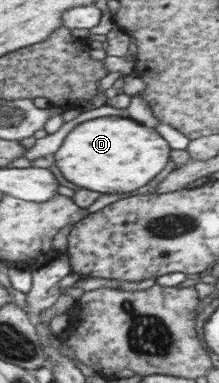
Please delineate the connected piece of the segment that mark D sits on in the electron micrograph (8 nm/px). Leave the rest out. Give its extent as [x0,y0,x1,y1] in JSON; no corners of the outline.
[51,117,169,195]

